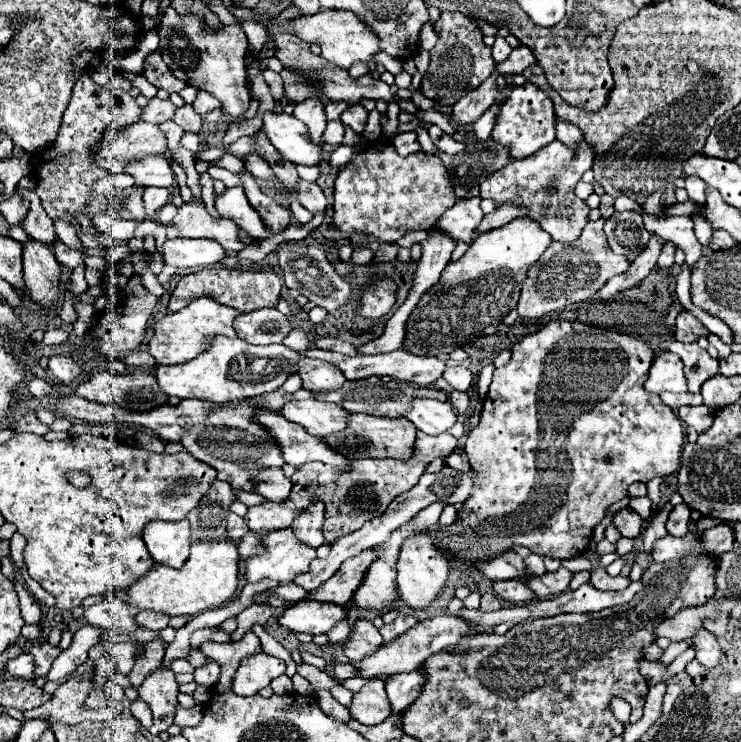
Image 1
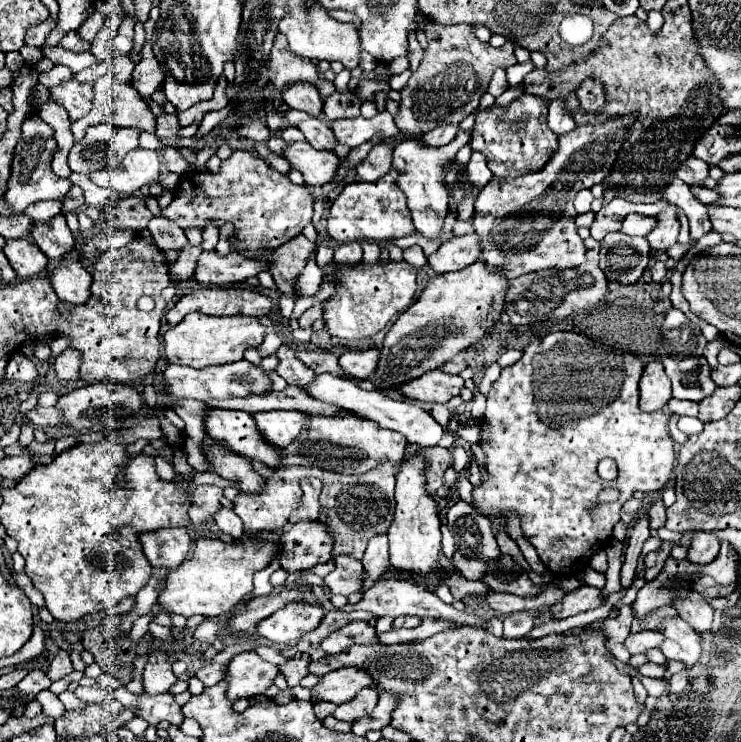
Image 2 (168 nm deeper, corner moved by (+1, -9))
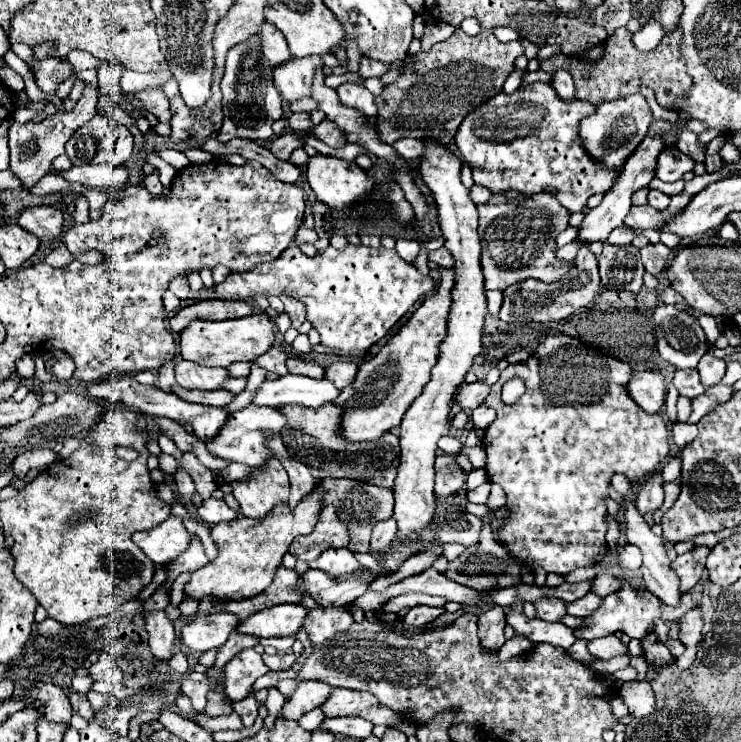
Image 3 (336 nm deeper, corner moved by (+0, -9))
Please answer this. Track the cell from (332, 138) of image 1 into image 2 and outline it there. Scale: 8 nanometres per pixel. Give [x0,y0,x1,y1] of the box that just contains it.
[297,118,337,150]

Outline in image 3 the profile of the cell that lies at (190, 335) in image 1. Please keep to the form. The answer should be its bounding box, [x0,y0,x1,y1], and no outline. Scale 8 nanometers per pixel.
[180,312,274,366]

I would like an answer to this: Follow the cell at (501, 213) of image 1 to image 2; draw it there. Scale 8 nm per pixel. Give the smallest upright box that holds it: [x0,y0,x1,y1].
[429,234,481,274]

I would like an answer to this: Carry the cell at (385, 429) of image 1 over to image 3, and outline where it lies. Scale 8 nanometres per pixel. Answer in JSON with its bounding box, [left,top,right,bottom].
[278,404,400,488]

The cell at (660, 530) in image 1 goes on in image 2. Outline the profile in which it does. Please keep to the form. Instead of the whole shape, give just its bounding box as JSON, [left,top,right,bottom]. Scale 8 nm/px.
[649,500,667,530]

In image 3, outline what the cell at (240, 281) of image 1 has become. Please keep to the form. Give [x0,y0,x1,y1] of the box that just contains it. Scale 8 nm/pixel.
[170,300,252,334]

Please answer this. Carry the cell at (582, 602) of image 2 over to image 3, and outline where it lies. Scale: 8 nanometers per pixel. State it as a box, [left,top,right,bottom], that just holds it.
[534,598,566,622]

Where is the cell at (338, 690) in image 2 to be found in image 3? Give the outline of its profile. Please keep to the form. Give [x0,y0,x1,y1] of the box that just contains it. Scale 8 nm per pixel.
[278,680,332,720]

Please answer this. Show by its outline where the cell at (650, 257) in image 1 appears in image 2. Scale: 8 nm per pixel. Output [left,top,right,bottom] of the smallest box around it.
[647,206,679,250]

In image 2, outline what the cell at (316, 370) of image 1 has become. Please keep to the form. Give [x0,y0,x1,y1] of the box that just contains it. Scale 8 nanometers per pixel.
[277,346,317,388]

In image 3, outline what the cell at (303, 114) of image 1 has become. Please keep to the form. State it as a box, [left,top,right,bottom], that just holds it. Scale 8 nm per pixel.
[272,56,322,102]

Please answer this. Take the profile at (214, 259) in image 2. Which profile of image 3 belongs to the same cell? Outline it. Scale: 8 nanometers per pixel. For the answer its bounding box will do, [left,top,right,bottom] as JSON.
[212,244,434,354]

